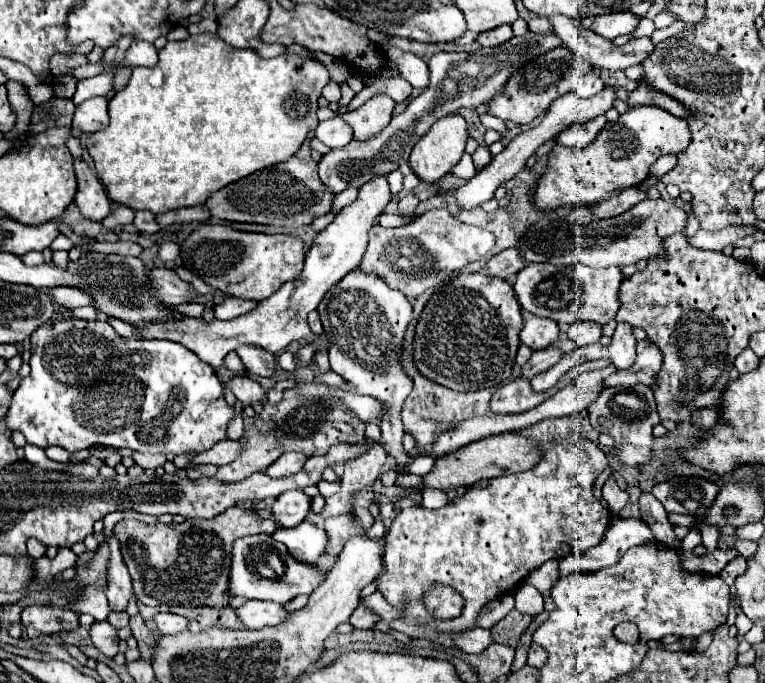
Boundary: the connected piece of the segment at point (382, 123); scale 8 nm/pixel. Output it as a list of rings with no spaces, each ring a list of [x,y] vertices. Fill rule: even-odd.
[[[378,93],[368,99],[360,109],[344,113],[340,117],[354,129],[354,139],[370,139],[390,123],[394,105],[396,103],[388,95]]]

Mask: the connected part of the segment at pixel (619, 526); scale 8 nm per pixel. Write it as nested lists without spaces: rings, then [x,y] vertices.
[[[612,519],[602,541],[580,555],[582,571],[598,571],[618,563],[618,559],[636,545],[654,539],[652,531],[640,519]]]

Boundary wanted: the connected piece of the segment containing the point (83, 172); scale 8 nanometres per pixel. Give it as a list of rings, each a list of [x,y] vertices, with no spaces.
[[[74,159],[74,169],[78,175],[78,193],[74,203],[86,219],[102,221],[106,215],[110,215],[110,199],[106,191],[82,159]]]

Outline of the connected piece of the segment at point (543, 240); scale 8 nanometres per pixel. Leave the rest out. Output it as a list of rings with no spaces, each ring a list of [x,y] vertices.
[[[646,199],[634,205],[630,211],[604,221],[592,221],[590,225],[578,227],[564,219],[540,219],[530,225],[522,239],[522,257],[530,263],[554,263],[554,265],[588,265],[588,267],[612,267],[612,265],[634,265],[666,255],[664,241],[676,233],[682,233],[688,223],[688,211],[666,199]]]

